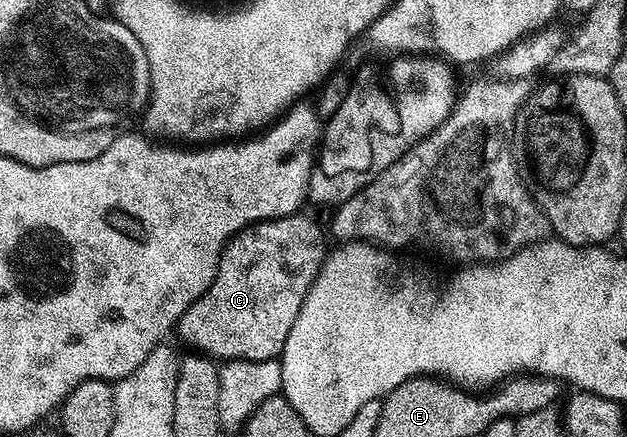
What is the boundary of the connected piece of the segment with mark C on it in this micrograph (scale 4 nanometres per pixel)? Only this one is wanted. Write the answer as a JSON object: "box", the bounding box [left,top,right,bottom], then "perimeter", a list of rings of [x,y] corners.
{"box":[178,213,325,361],"perimeter":[[[304,213],[287,215],[284,219],[265,219],[262,223],[243,227],[225,243],[210,289],[182,313],[178,335],[180,331],[181,337],[196,350],[193,352],[216,361],[276,359],[284,349],[290,325],[294,325],[294,317],[298,317],[298,309],[302,309],[302,301],[325,258],[324,235]]]}

